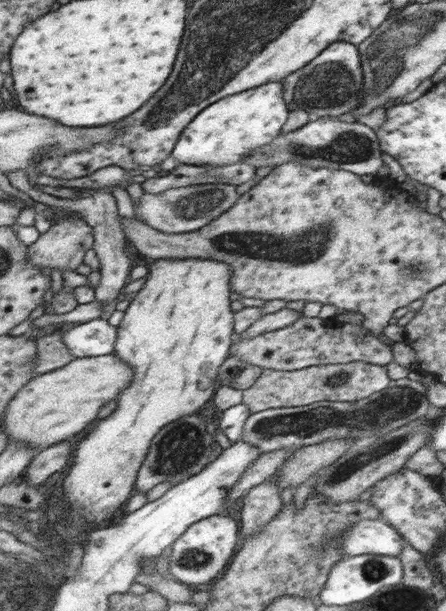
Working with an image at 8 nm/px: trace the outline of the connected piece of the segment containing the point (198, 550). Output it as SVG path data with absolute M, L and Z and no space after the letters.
M213 515L193 524L172 545L170 556L170 573L174 579L194 587L196 585L212 584L223 575L232 562L239 543L239 525L231 517Z

